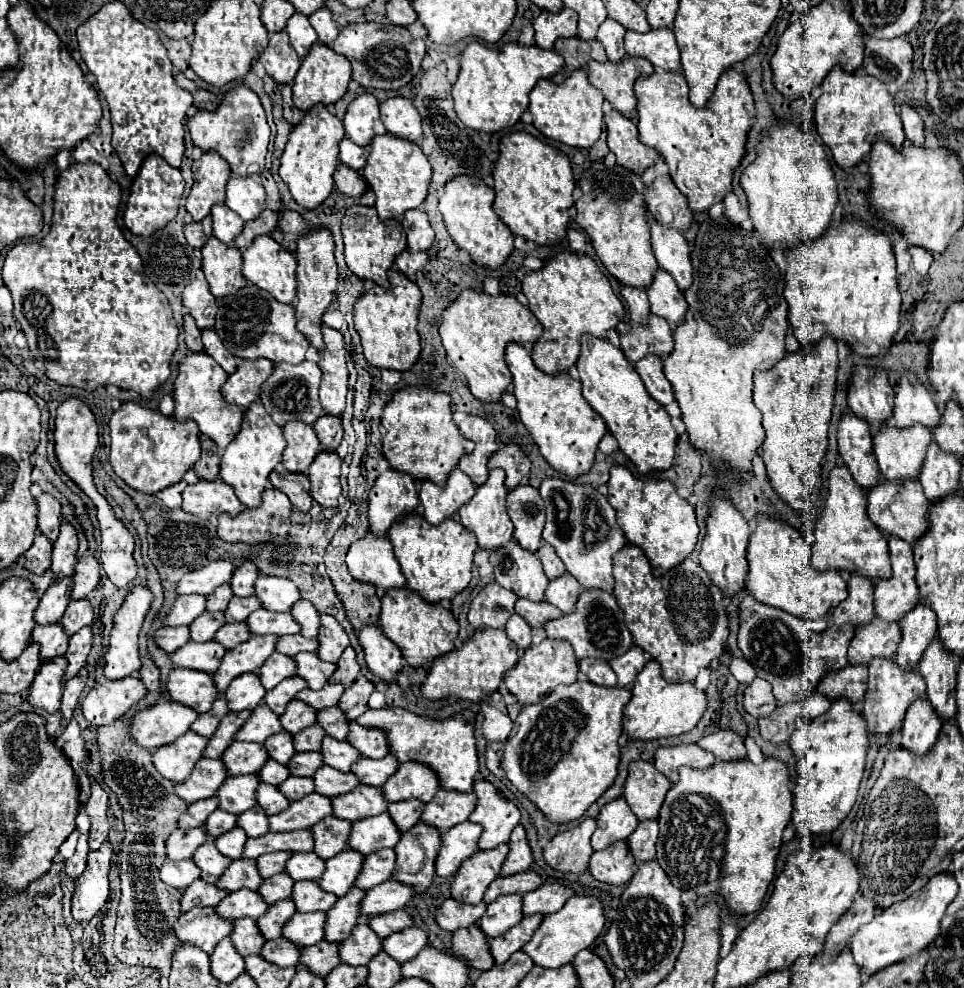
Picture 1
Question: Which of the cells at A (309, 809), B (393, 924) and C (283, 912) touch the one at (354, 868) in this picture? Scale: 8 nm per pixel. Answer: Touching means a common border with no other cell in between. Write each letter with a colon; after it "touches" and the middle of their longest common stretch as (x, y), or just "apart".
A: apart
B: apart
C: apart

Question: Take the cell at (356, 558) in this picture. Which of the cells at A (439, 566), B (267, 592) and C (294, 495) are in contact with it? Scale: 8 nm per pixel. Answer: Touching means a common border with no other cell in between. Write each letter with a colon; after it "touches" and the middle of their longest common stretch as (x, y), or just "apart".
A: touches (396, 559)
B: apart
C: apart

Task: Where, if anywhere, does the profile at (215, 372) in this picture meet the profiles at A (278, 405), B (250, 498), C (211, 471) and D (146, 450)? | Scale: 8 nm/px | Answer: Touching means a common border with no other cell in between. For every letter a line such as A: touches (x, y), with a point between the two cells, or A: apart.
A: apart
B: touches (235, 434)
C: touches (212, 441)
D: touches (190, 419)

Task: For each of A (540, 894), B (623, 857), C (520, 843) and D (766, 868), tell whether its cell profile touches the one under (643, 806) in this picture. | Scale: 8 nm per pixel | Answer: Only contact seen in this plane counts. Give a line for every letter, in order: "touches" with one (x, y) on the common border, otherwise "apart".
A: apart
B: apart
C: apart
D: touches (664, 800)

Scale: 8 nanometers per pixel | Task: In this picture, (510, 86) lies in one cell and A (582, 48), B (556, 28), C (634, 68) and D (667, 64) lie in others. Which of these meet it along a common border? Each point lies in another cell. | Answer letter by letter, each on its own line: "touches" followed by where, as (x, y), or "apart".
A: touches (562, 56)
B: touches (543, 47)
C: apart
D: apart

